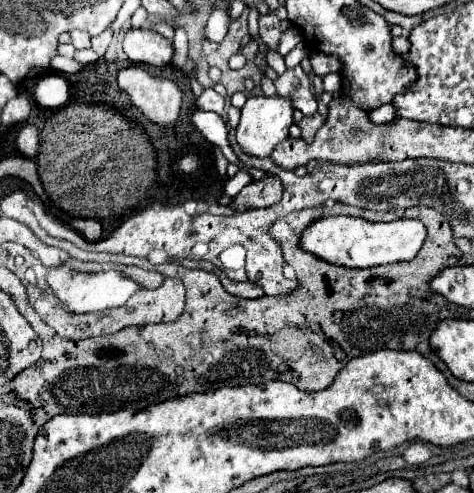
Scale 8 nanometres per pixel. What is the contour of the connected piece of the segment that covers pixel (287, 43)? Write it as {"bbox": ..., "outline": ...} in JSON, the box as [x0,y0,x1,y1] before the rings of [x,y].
{"bbox":[276,27,302,57],"outline":[[[292,27],[292,29],[288,29],[288,31],[282,33],[276,53],[282,55],[282,57],[286,57],[286,55],[288,55],[288,53],[290,53],[290,51],[300,43],[300,41],[302,41],[302,31],[296,29],[296,27]]]}

